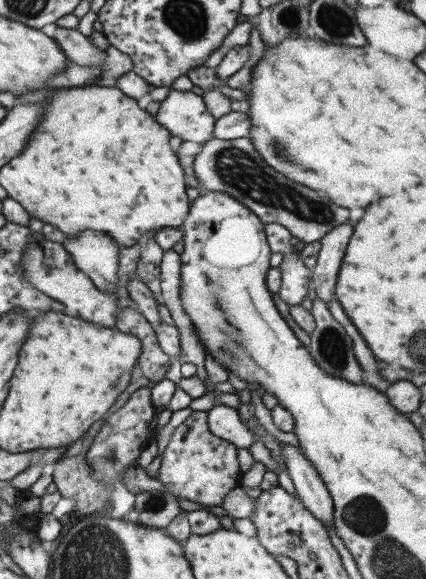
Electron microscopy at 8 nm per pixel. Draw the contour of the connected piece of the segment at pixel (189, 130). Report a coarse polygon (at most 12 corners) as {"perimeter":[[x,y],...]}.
{"perimeter":[[171,88],[155,119],[176,141],[212,140],[203,95]]}

